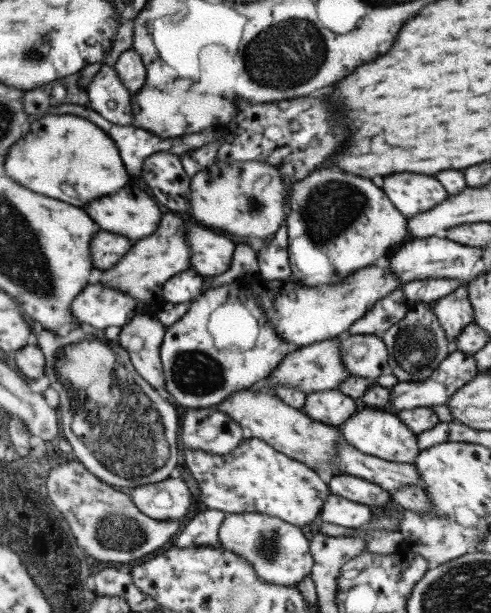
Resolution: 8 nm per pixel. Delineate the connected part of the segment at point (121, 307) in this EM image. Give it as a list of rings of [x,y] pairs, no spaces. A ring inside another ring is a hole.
[[[88,284],[73,301],[71,314],[78,325],[88,323],[97,329],[122,328],[135,316],[147,315],[147,305],[119,289]]]

